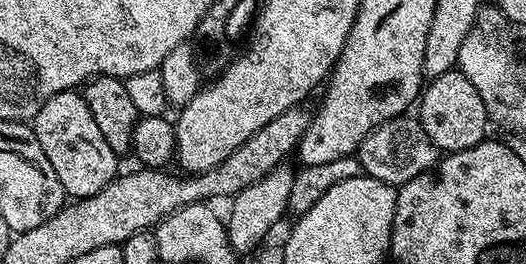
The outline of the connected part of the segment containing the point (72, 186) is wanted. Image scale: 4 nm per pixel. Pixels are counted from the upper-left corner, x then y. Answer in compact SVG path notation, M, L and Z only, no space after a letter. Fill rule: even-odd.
M76 90L55 93L39 109L39 113L31 120L31 126L39 145L43 145L43 153L47 153L47 161L51 161L51 169L55 169L55 177L59 177L59 185L63 185L66 196L74 200L86 199L99 189L106 187L119 174L119 157L103 141L103 133L99 133L99 124L91 117L91 109L87 105L84 94Z

